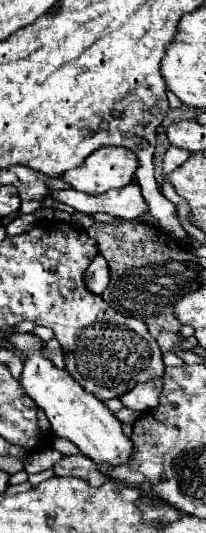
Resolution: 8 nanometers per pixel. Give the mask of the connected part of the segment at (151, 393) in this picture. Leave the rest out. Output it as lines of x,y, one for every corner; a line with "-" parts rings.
149,381
147,385
137,385
135,389
131,389
129,393
125,393
123,397
119,397
119,401
133,411
147,411
153,409
153,405
157,405
159,401
159,381

